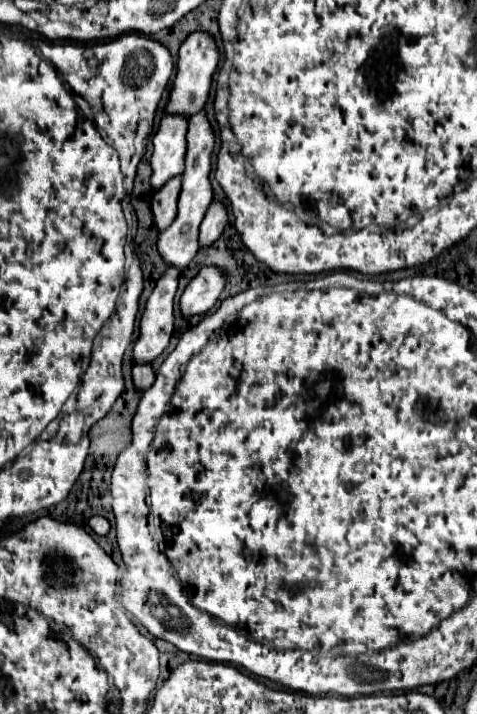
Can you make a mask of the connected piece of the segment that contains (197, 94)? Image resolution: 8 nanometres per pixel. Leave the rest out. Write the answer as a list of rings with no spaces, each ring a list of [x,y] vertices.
[[[207,31],[191,33],[179,49],[177,75],[175,75],[171,97],[167,103],[167,113],[171,113],[171,111],[185,113],[187,117],[191,117],[193,113],[197,113],[197,109],[203,109],[203,105],[209,97],[209,89],[211,89],[211,81],[213,81],[213,73],[215,73],[217,65],[219,65],[219,49],[217,49],[215,39]]]

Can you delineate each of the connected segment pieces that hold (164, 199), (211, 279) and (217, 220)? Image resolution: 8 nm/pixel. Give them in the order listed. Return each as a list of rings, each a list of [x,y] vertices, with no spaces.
[[[175,175],[169,183],[165,183],[161,189],[157,189],[157,193],[153,193],[151,209],[153,209],[155,225],[159,227],[159,231],[167,229],[167,225],[171,225],[177,215],[179,189],[181,189],[181,175]]]
[[[203,265],[201,271],[191,279],[187,289],[181,295],[181,313],[183,317],[207,313],[219,299],[225,289],[227,275],[221,267]]]
[[[213,199],[201,223],[201,235],[199,235],[201,247],[209,247],[213,241],[217,241],[225,225],[227,225],[227,207],[219,199]]]

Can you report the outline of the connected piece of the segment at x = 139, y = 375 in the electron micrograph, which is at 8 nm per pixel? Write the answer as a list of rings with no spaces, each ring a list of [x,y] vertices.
[[[141,363],[133,367],[133,381],[137,389],[149,389],[151,383],[155,381],[155,369],[151,363]]]

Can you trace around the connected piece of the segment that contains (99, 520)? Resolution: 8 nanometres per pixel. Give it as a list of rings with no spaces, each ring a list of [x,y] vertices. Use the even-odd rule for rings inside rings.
[[[95,515],[89,519],[89,527],[97,533],[97,535],[107,535],[109,533],[109,521],[101,515]]]

